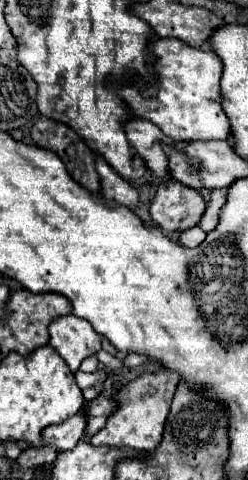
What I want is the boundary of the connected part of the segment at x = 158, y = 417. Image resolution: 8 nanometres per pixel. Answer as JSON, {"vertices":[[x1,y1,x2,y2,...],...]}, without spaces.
{"vertices":[[161,370,157,374,143,374,135,380,123,384,119,390,115,390,115,414,107,420,107,424,89,438,95,446,117,446,117,448,133,448,139,452,151,452,161,442,163,426,171,408,171,400,175,394,175,388,179,384,179,374]]}

